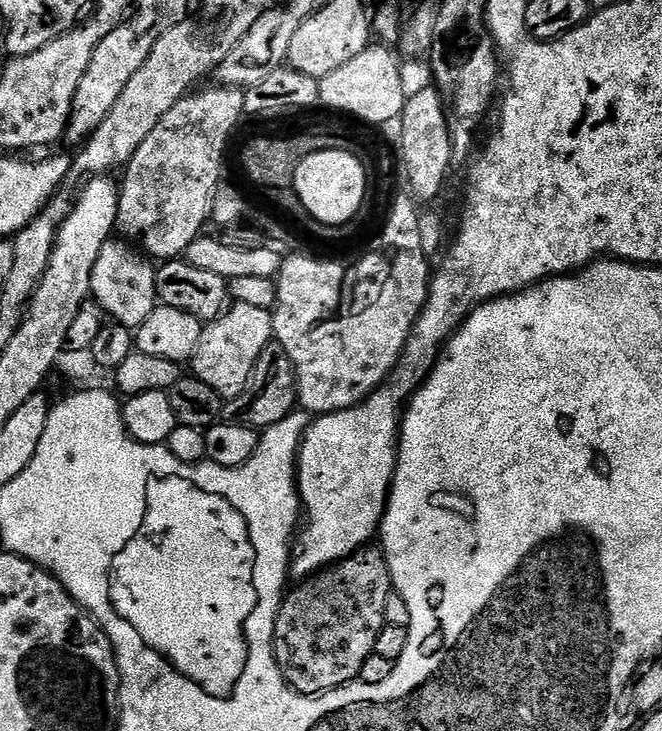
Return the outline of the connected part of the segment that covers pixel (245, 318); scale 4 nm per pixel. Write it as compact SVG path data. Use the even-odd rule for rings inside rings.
M233 303L220 313L217 320L204 324L202 338L198 338L198 350L194 350L190 361L191 375L206 382L206 386L210 386L210 390L217 392L226 402L238 398L238 394L246 390L246 382L250 382L254 362L258 362L262 350L266 350L273 340L269 309Z

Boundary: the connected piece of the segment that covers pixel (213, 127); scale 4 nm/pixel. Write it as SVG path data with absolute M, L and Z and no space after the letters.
M236 86L215 87L183 96L166 114L162 114L162 122L150 130L146 142L134 150L134 158L130 158L123 169L124 184L122 180L119 185L116 228L125 241L131 242L153 261L167 262L183 257L197 236L205 231L204 223L209 223L212 197L216 194L217 186L222 183L220 167L224 164L224 151L228 148L228 139L236 123L244 116L243 91Z

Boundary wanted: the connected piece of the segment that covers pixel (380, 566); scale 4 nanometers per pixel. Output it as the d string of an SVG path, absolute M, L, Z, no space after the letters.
M365 546L358 551L345 557L344 560L337 561L336 564L329 564L326 568L312 573L311 576L301 579L296 589L289 591L280 602L280 609L276 615L276 625L274 626L274 659L278 662L281 674L284 675L284 681L291 686L292 691L300 693L302 696L319 696L322 692L329 692L335 688L341 688L344 684L353 683L359 677L362 665L366 658L370 658L376 651L378 634L382 634L386 618L386 598L394 591L392 575L388 569L388 560L384 557L383 551L379 547Z

